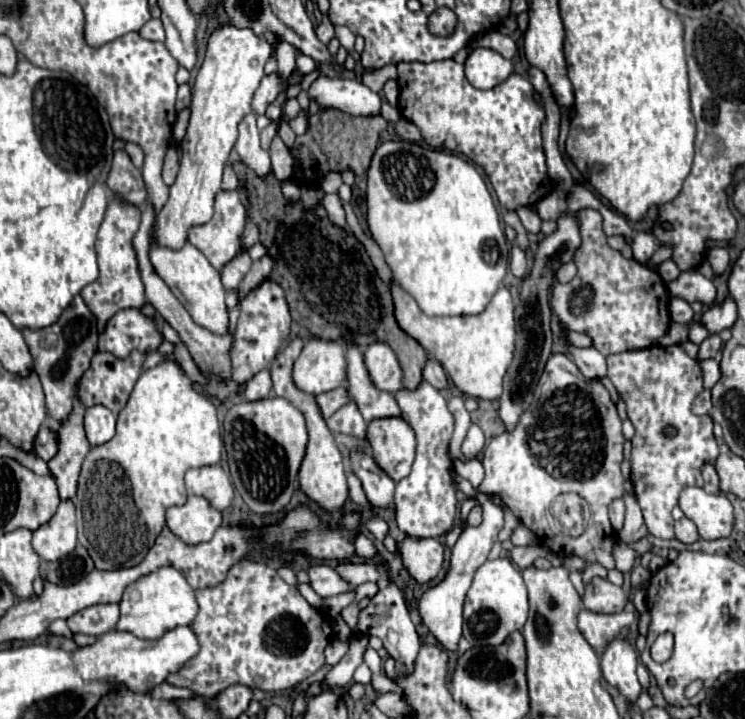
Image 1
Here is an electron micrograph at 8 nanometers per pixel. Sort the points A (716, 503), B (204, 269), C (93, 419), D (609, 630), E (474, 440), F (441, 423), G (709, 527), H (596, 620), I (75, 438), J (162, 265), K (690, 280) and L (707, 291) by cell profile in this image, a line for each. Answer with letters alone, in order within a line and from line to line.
A G
B J
C
D H
E
F
I
K L

